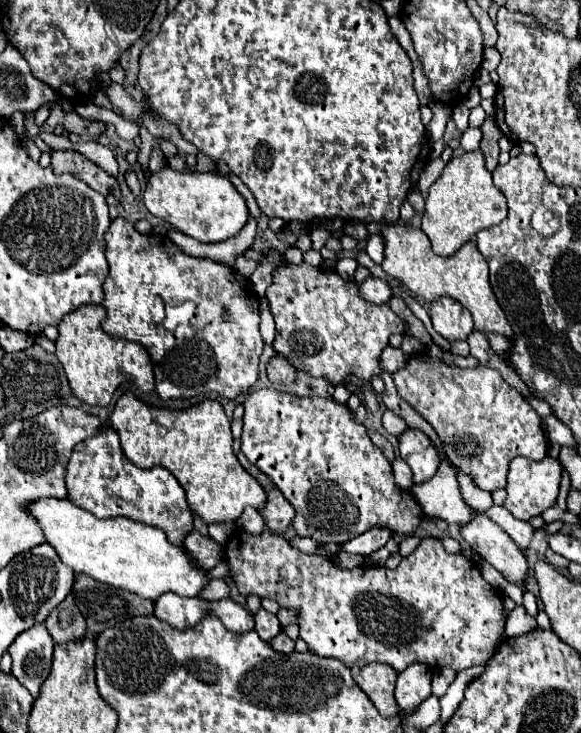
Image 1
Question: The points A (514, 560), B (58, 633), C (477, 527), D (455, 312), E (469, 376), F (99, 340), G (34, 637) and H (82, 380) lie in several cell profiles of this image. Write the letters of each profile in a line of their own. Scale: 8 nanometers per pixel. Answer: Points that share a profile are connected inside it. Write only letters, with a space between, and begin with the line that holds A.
A C
B
D
E
F H
G

